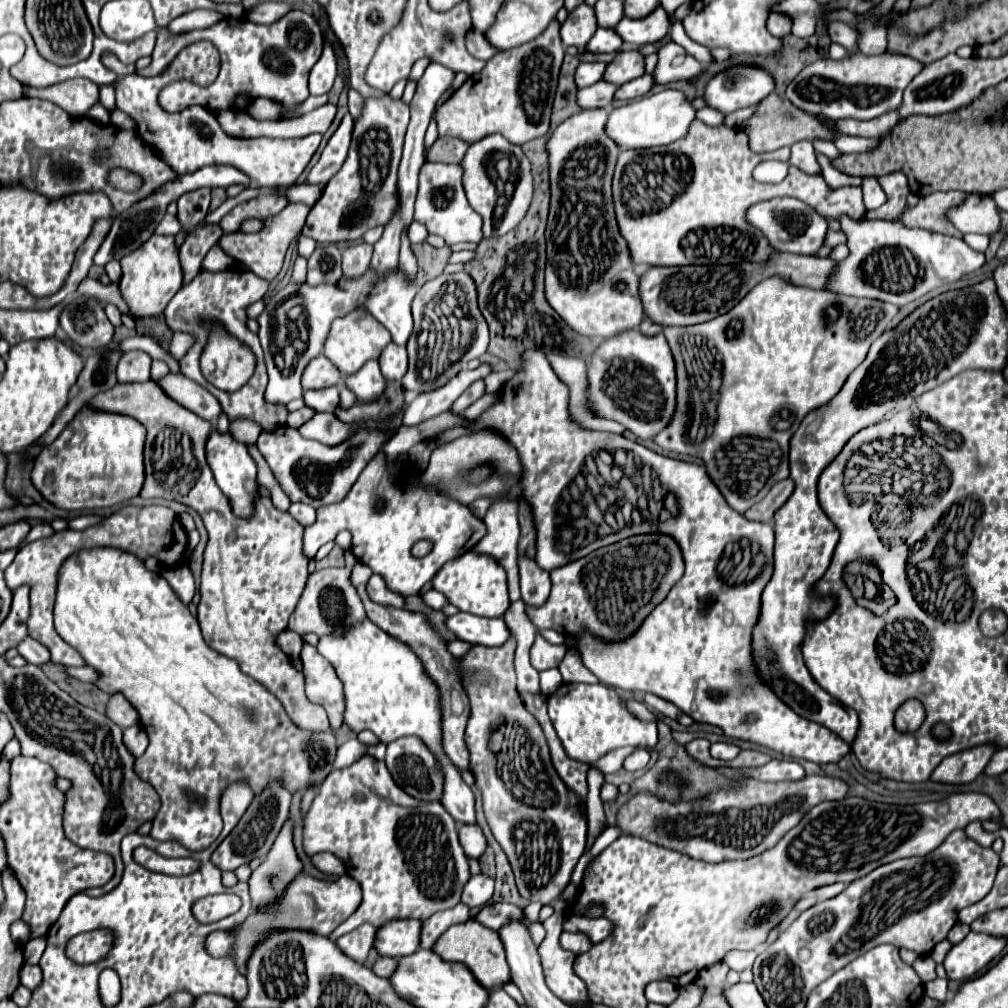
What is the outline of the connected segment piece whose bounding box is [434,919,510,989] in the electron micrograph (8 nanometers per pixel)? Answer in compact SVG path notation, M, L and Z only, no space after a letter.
M468 919L464 925L454 925L452 929L448 929L448 933L444 933L444 937L440 937L440 941L436 943L434 951L446 961L460 961L460 963L468 965L472 969L474 977L486 989L498 987L498 985L502 985L502 981L510 979L510 969L508 969L504 947L502 947L498 933L480 925L476 919Z

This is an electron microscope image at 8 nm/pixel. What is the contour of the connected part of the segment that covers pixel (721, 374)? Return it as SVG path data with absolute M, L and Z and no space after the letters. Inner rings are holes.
M774 275L760 281L732 311L708 323L694 327L666 327L664 335L676 361L678 415L664 433L656 435L654 443L674 453L688 453L692 457L700 455L708 475L720 487L728 505L738 513L744 513L762 501L776 481L788 477L788 441L804 415L820 405L826 405L840 391L848 375L866 359L874 339L882 335L880 329L874 329L874 333L866 339L854 337L850 313L856 303L858 297L800 287L780 275ZM742 435L752 437L746 437L746 445L736 445L734 441L740 443Z

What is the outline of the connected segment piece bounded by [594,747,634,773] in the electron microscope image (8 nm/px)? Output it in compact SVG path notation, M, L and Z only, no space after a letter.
M620 747L620 749L614 749L612 753L606 753L600 761L596 761L594 767L598 767L602 773L614 773L614 771L620 771L622 769L622 761L634 751L634 747Z

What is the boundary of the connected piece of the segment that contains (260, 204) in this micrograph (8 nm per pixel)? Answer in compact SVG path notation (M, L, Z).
M264 193L256 199L250 199L246 203L236 205L222 221L220 227L224 229L224 233L234 233L240 231L240 225L246 219L256 219L256 217L274 217L278 215L284 207L288 205L288 201L284 197L272 195L272 193Z

